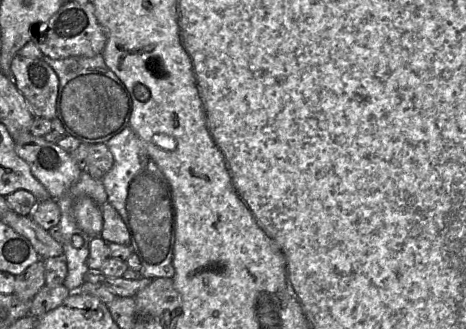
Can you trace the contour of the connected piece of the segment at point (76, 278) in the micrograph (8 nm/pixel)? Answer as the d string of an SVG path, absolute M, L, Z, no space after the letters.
M76 233L70 234L70 241L64 240L63 256L67 264L67 276L63 285L66 286L71 292L77 291L78 288L85 282L85 276L90 271L87 259L89 255L89 243L91 238L83 241L81 247L75 247L72 243L72 238Z

